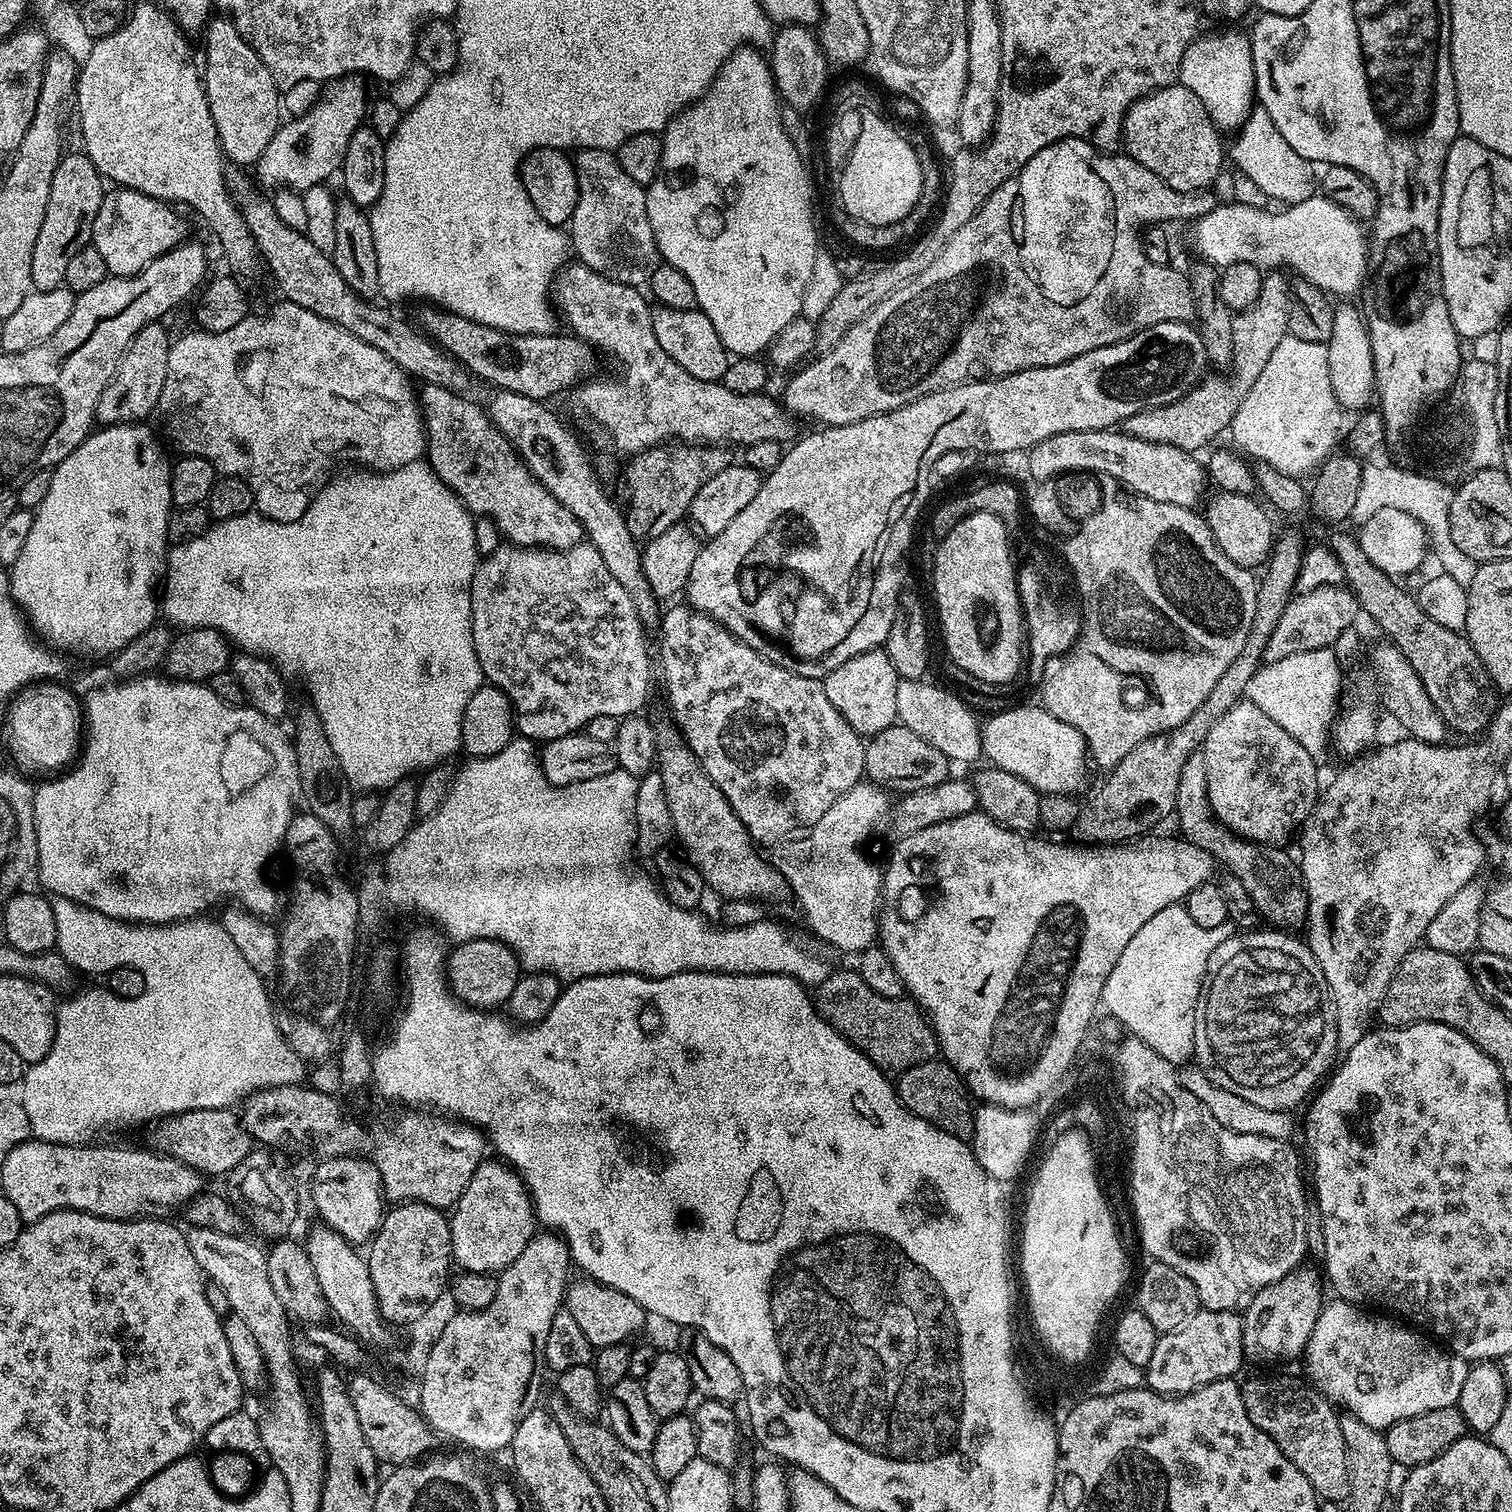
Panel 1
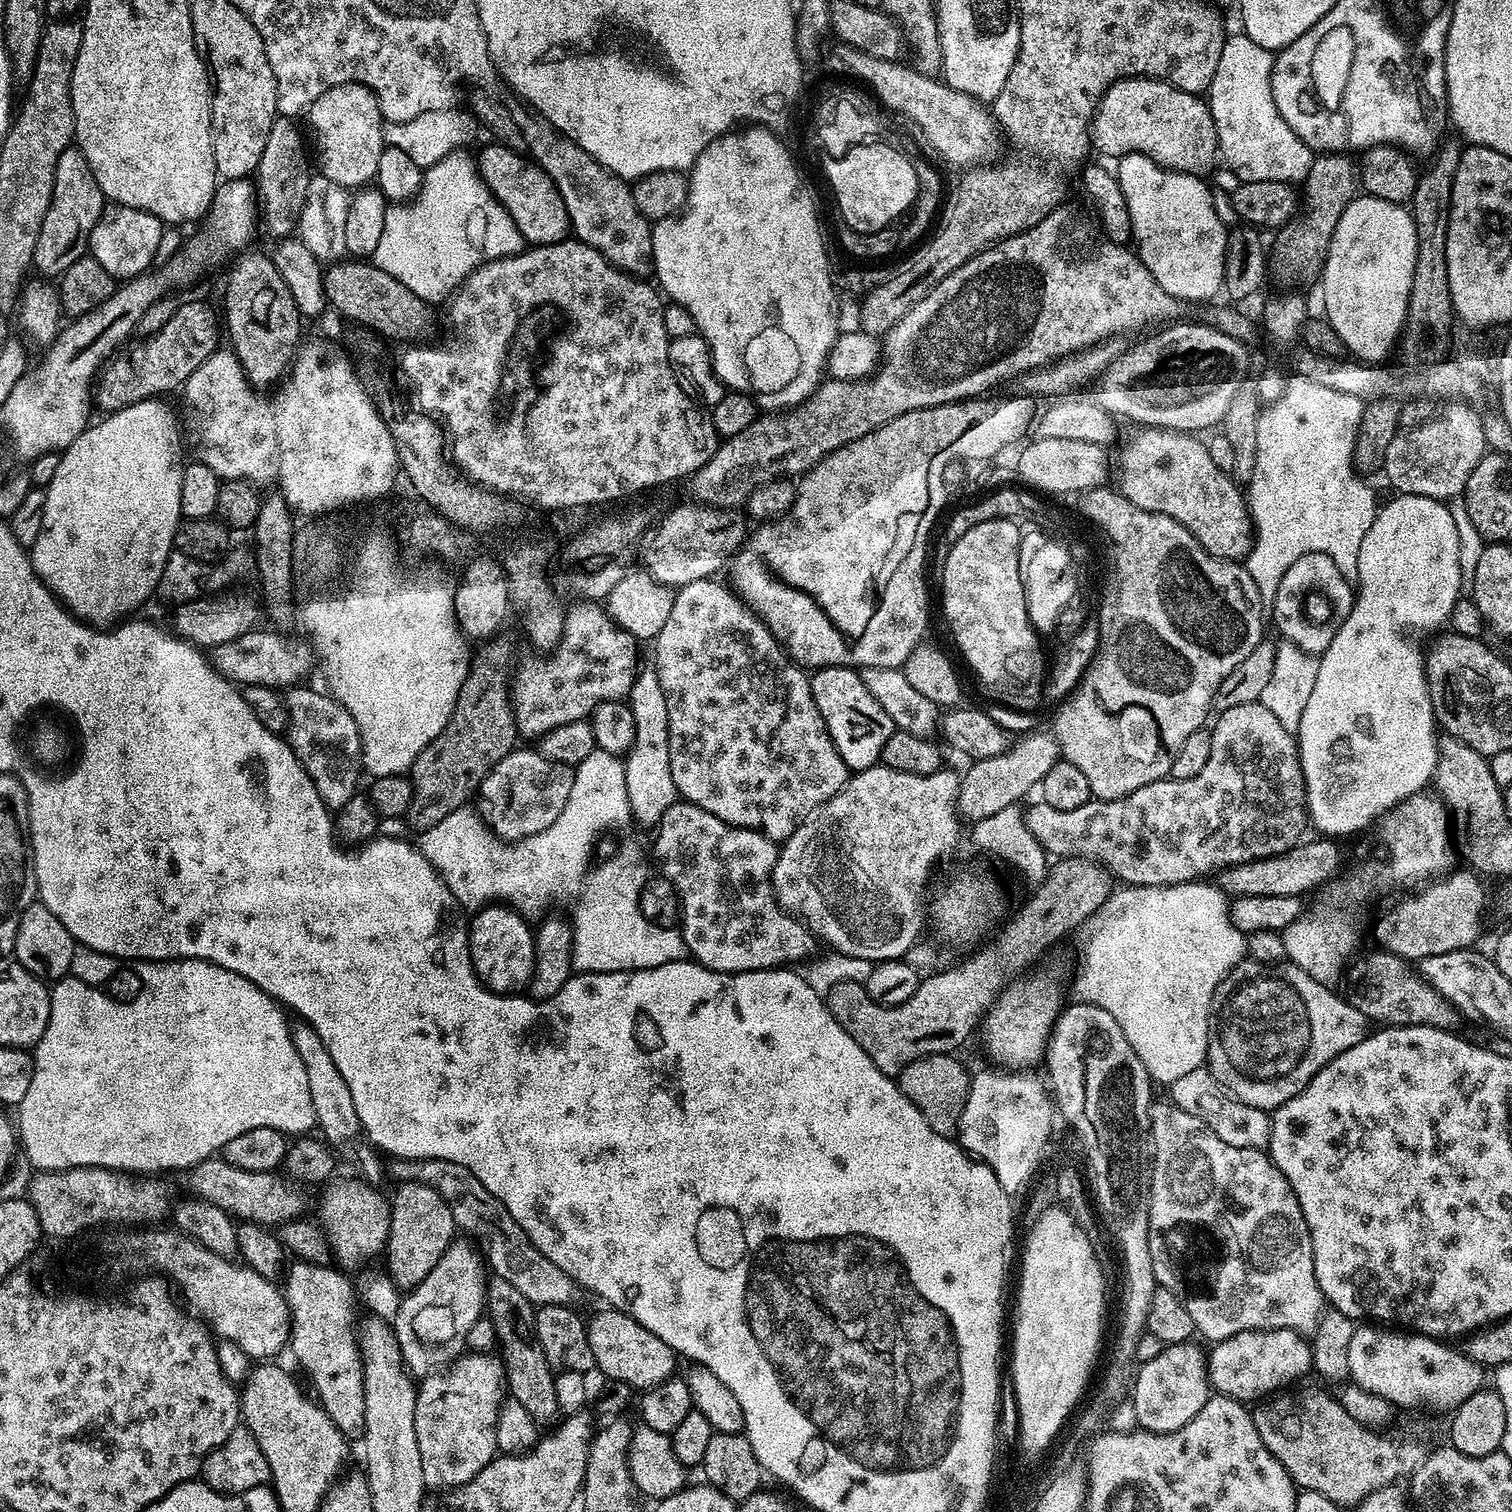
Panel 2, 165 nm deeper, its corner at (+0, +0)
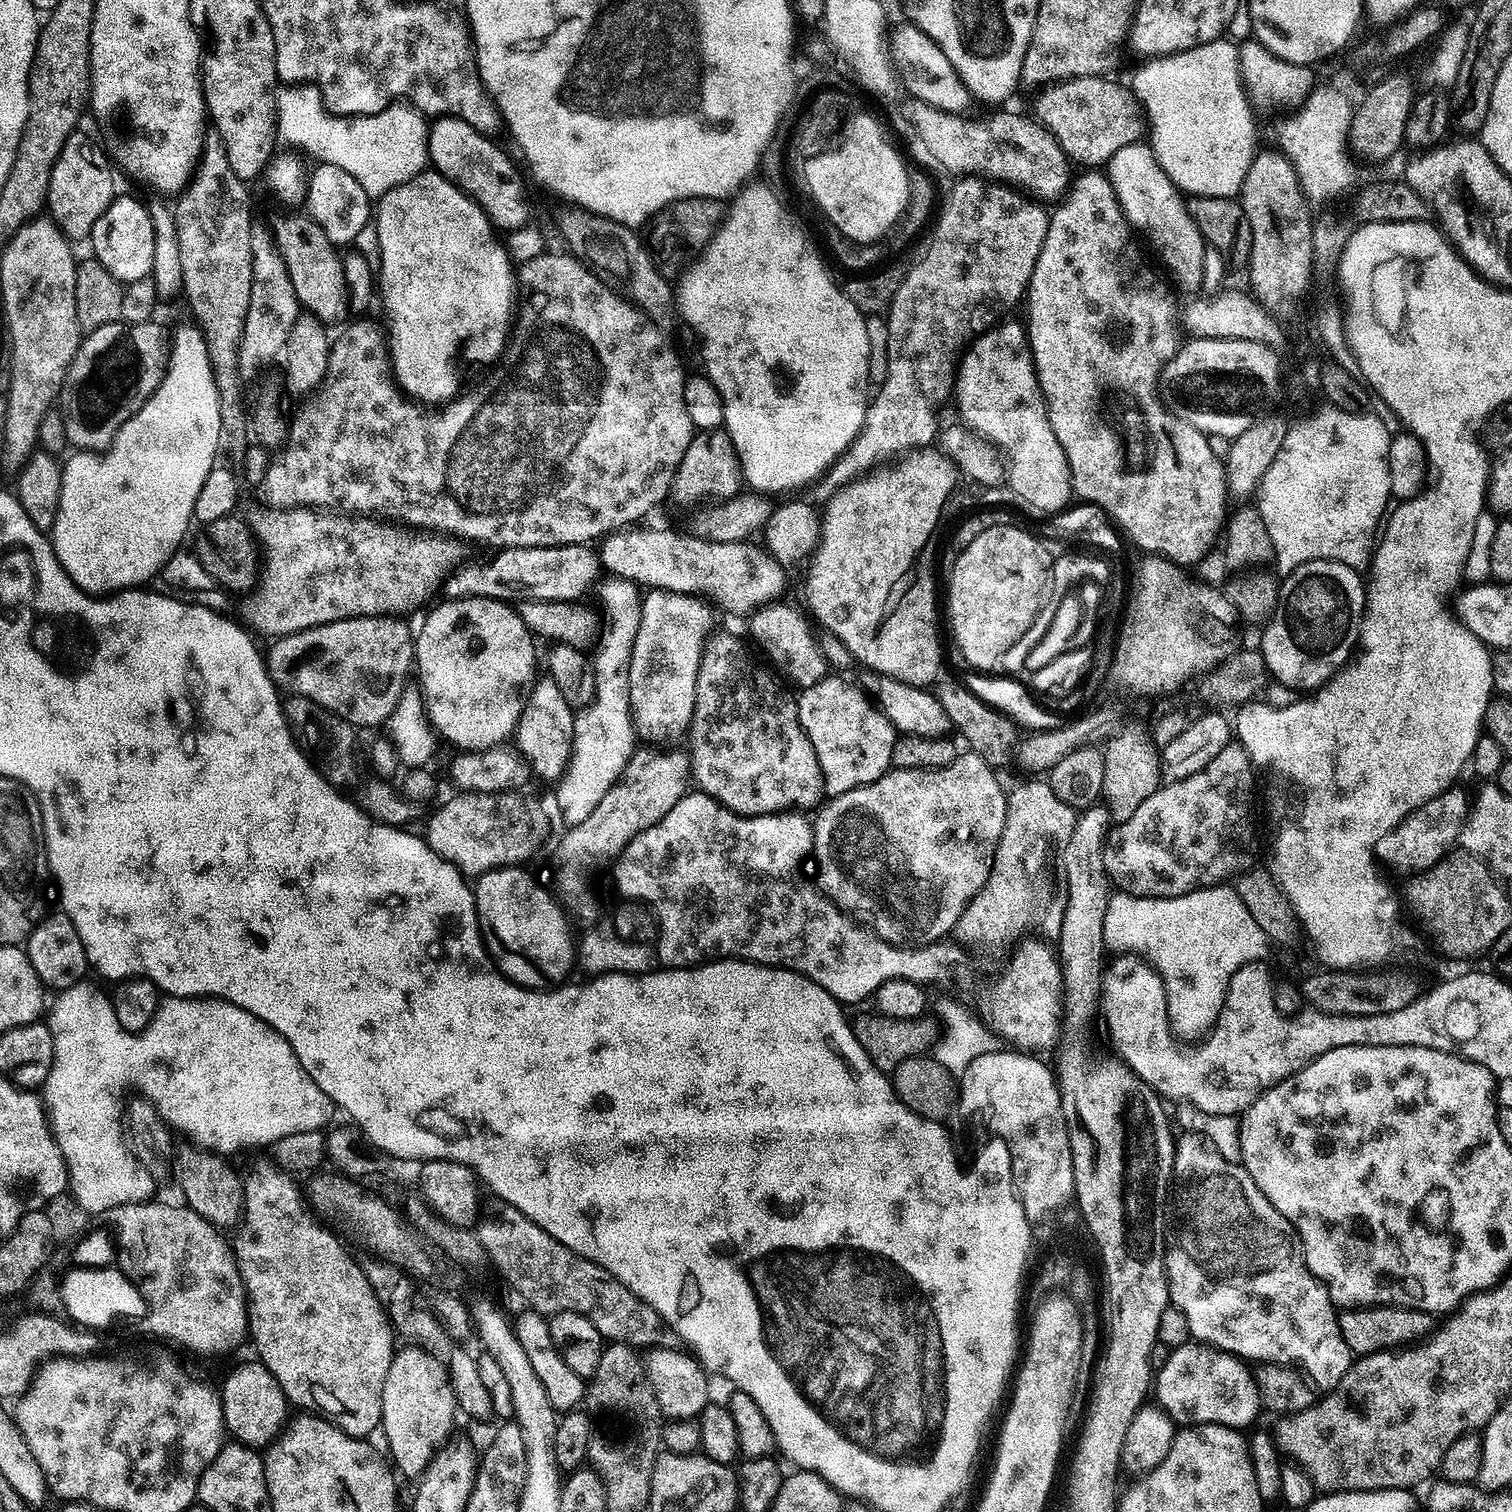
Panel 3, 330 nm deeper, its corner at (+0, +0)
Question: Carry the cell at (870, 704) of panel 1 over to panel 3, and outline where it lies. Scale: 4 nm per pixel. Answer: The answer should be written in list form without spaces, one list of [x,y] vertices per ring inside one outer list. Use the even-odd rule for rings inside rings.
[[[828,674],[823,680],[803,689],[796,702],[800,725],[810,738],[810,746],[814,746],[818,766],[824,775],[824,790],[829,797],[841,796],[846,794],[846,790],[854,790],[882,778],[892,768],[892,751],[898,735],[896,727],[873,703],[869,693],[863,687],[855,688],[850,681],[843,680],[840,676],[843,675]]]

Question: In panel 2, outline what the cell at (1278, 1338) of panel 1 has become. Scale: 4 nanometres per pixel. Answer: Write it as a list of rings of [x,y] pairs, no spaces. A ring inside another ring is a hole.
[[[1289,1328],[1243,1332],[1219,1341],[1208,1355],[1208,1383],[1219,1395],[1241,1402],[1259,1401],[1287,1389],[1299,1376],[1313,1371],[1313,1345]]]

